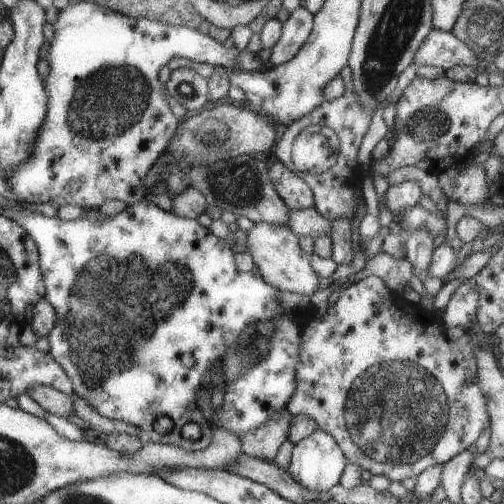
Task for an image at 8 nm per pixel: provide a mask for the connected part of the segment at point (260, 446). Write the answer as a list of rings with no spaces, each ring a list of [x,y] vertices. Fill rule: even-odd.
[[[284,408],[260,427],[246,431],[240,436],[241,452],[260,460],[274,460],[280,446],[289,438],[292,417],[291,412]]]

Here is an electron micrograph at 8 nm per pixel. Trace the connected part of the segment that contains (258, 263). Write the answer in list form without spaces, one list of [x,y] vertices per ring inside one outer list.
[[[254,223],[247,232],[247,252],[253,258],[253,264],[266,282],[280,291],[312,296],[324,286],[324,281],[313,268],[312,257],[306,256],[299,243],[297,233],[288,225],[272,223]]]

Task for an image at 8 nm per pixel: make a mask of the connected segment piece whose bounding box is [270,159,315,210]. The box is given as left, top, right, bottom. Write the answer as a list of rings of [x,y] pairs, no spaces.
[[[275,160],[270,168],[270,176],[278,194],[288,208],[300,210],[314,206],[313,189],[303,177],[289,169],[281,160]]]

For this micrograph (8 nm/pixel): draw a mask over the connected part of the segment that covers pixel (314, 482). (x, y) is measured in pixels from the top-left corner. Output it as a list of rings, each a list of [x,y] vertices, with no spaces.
[[[318,428],[294,445],[288,470],[298,484],[320,492],[340,482],[347,463],[337,440]]]

